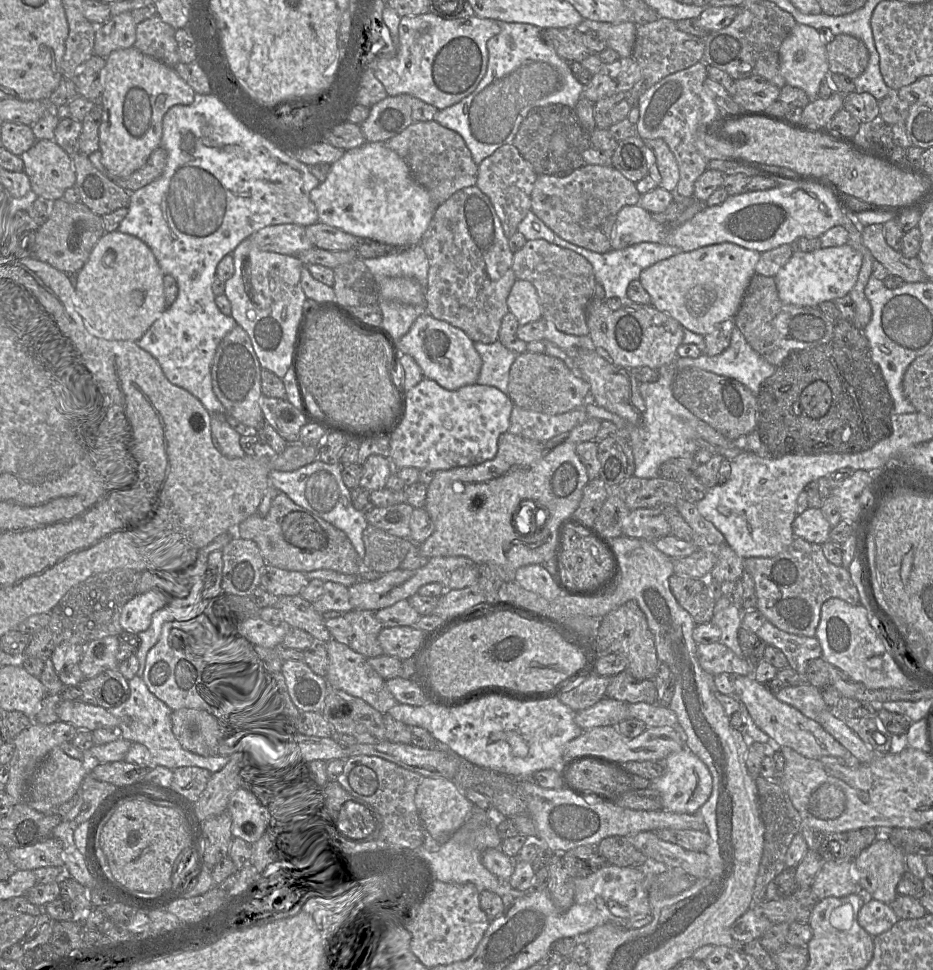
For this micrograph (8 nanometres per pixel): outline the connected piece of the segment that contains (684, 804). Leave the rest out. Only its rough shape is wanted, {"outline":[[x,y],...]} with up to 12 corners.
{"outline":[[687,748],[663,761],[650,781],[662,809],[695,814],[712,776]]}

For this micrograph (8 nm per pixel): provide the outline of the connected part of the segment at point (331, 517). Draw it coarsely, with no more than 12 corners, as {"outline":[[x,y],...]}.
{"outline":[[340,462],[271,471],[272,486],[342,530],[363,561],[365,513]]}

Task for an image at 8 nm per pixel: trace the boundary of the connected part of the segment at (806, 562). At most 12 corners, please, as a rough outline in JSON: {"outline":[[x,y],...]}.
{"outline":[[795,537],[743,559],[757,610],[813,637],[823,603],[860,605],[849,570]]}

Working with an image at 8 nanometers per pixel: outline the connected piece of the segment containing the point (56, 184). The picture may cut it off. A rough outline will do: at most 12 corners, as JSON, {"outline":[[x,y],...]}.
{"outline":[[37,140],[20,157],[31,196],[55,201],[75,185],[72,156]]}

